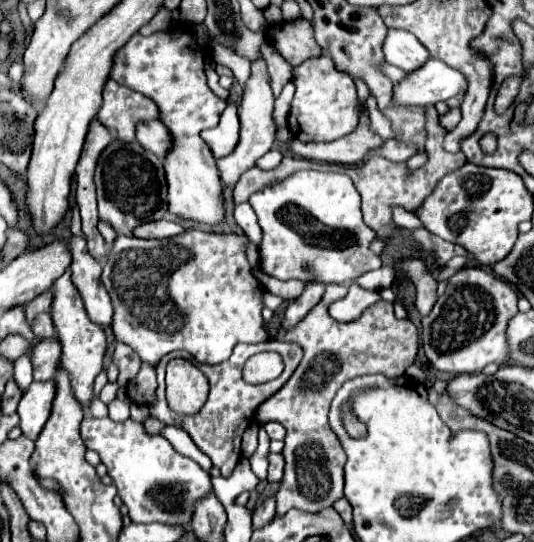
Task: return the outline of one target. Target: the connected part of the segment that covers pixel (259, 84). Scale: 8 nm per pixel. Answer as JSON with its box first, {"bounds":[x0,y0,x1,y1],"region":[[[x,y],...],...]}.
{"bounds":[218,58,276,186],"region":[[[260,58],[260,62],[252,62],[252,76],[250,76],[250,80],[244,88],[244,98],[242,98],[242,106],[240,106],[240,140],[228,156],[218,158],[220,178],[224,178],[226,186],[236,184],[240,174],[244,170],[252,168],[256,164],[256,160],[272,148],[274,134],[276,134],[276,126],[274,126],[274,120],[272,120],[272,110],[274,110],[274,96],[272,96],[270,84],[268,84],[268,72],[266,72],[264,60]]]}

